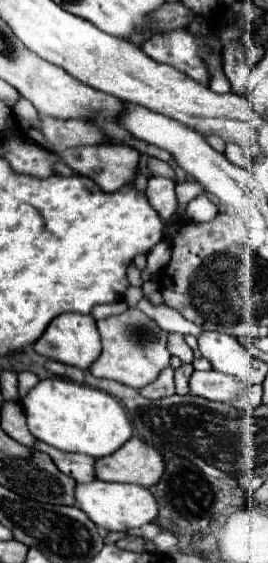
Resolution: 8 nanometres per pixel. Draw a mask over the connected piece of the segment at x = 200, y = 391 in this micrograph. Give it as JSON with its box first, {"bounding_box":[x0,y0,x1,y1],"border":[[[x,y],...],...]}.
{"bounding_box":[189,371,247,401],"border":[[[193,371],[189,379],[189,391],[191,395],[205,397],[211,401],[229,401],[235,395],[243,393],[247,389],[245,383],[217,373],[217,371]]]}

